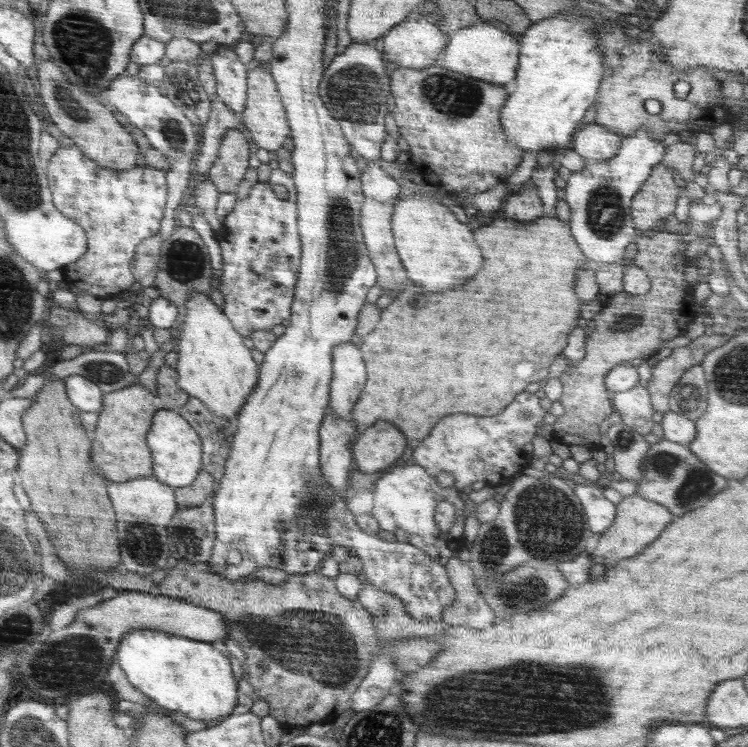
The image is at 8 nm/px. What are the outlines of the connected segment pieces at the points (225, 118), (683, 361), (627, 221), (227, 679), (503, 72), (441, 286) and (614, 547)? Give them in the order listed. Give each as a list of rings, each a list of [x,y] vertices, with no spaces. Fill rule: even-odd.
[[[216,95],[214,100],[211,100],[211,115],[203,128],[204,139],[200,156],[196,158],[193,169],[193,172],[198,174],[207,174],[218,160],[219,146],[224,134],[227,134],[229,129],[242,129],[243,124],[238,122],[234,112]]]
[[[712,334],[710,337],[700,337],[684,347],[675,348],[670,356],[660,359],[652,368],[652,379],[646,390],[651,396],[655,412],[668,412],[668,394],[686,374],[685,372],[703,362],[708,353],[722,347],[732,336]]]
[[[643,130],[635,135],[624,137],[619,154],[614,159],[600,162],[586,159],[586,168],[580,172],[572,172],[572,176],[567,178],[564,200],[571,208],[569,228],[576,244],[590,261],[596,262],[598,266],[616,263],[623,258],[627,246],[640,237],[635,234],[635,221],[631,213],[633,196],[642,189],[642,185],[650,177],[654,166],[661,163],[666,149],[663,142],[652,140],[650,134]]]
[[[142,628],[129,632],[120,641],[119,650],[116,659],[128,682],[154,701],[154,705],[208,725],[234,713],[238,686],[228,658],[214,650],[212,644]]]
[[[486,22],[453,32],[441,56],[443,66],[457,73],[480,79],[495,85],[506,86],[514,81],[518,66],[518,42],[498,30],[498,26],[486,26]]]
[[[430,192],[399,198],[395,206],[391,230],[396,240],[395,248],[400,248],[398,253],[404,260],[410,280],[426,286],[428,290],[444,292],[462,286],[482,270],[484,258],[480,248],[474,244],[472,230],[460,224],[448,207],[444,208]]]
[[[639,494],[624,497],[615,506],[613,523],[602,533],[594,536],[589,555],[594,563],[604,564],[607,568],[614,566],[620,559],[628,559],[639,555],[650,543],[654,543],[668,524],[674,522],[676,516],[664,504],[646,500]]]

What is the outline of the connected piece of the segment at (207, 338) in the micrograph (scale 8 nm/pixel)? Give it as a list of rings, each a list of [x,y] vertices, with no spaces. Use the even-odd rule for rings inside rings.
[[[192,293],[185,300],[185,307],[186,316],[176,338],[178,360],[175,369],[179,377],[177,385],[190,397],[202,401],[211,413],[234,422],[235,416],[242,411],[252,392],[259,386],[258,364],[252,359],[251,350],[242,342],[243,336],[234,330],[230,319],[208,295]]]

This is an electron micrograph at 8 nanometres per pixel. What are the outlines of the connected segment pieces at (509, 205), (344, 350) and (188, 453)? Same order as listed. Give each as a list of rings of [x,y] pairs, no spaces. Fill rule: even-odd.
[[[528,184],[510,194],[501,214],[520,224],[538,220],[543,216],[544,209],[537,188]]]
[[[352,342],[335,346],[334,374],[329,388],[328,407],[343,417],[343,420],[352,422],[351,412],[366,382],[362,352]]]
[[[158,410],[147,432],[149,445],[154,460],[154,477],[174,488],[190,486],[196,475],[203,470],[202,437],[195,427],[177,411]]]

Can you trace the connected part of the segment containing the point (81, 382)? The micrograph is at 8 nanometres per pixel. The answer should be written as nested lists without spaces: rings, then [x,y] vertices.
[[[68,376],[65,382],[68,398],[79,408],[80,412],[99,413],[102,411],[105,394],[99,385],[82,376]]]

